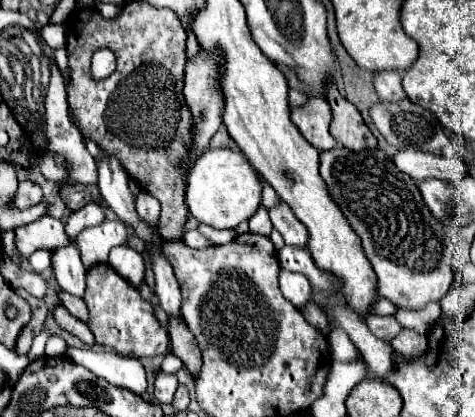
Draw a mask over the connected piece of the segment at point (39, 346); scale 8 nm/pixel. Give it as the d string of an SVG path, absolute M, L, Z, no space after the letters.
M44 329L41 333L35 336L28 352L30 361L44 356L45 345L49 336L50 332L47 329Z

